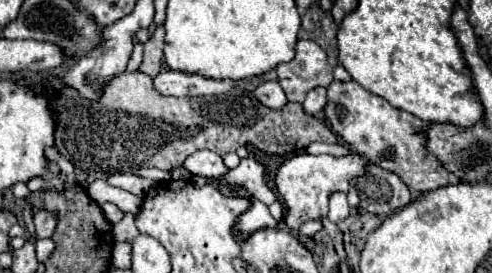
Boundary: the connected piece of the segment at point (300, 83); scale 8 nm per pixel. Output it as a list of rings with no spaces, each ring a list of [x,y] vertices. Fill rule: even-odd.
[[[311,39],[297,43],[297,53],[291,61],[277,67],[279,85],[289,101],[303,103],[313,87],[327,87],[333,81],[333,69],[327,63],[325,51]]]

